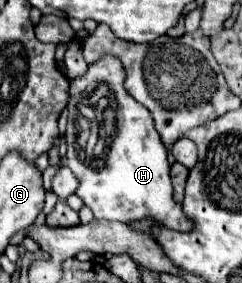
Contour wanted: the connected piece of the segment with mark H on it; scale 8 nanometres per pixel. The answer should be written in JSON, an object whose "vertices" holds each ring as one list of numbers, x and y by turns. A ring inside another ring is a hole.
{"vertices":[[103,57,103,61,97,61,95,65,87,65,85,75,71,79,67,109,69,109,67,131,65,131,67,167,79,179,79,189,75,193,93,211,95,219,129,223,143,217,153,217,159,225,165,225,169,229,181,229,181,231,191,229,191,221,185,217,181,205,173,201,167,149,153,125,151,113,123,89,123,65,119,65,117,57],[101,81,109,85,109,89,115,93,115,99,117,99,117,137,111,143,111,155,105,159,105,167,91,169,91,167,83,167,75,151,77,129,73,121,77,115,77,105,79,105,75,97,83,97,85,91,93,91,95,85]]}

